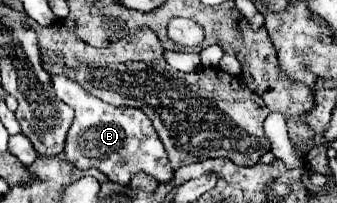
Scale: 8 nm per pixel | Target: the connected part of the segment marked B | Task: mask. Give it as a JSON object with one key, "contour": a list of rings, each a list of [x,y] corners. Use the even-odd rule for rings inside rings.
{"contour":[[[53,76],[53,86],[57,98],[65,100],[75,110],[75,120],[65,142],[65,158],[73,166],[77,166],[79,170],[97,168],[109,180],[121,186],[127,186],[131,176],[137,172],[147,172],[157,178],[157,182],[169,182],[173,178],[165,146],[159,140],[153,124],[141,110],[105,104],[99,98],[85,94],[81,86],[69,82],[69,78],[65,76]]]}

